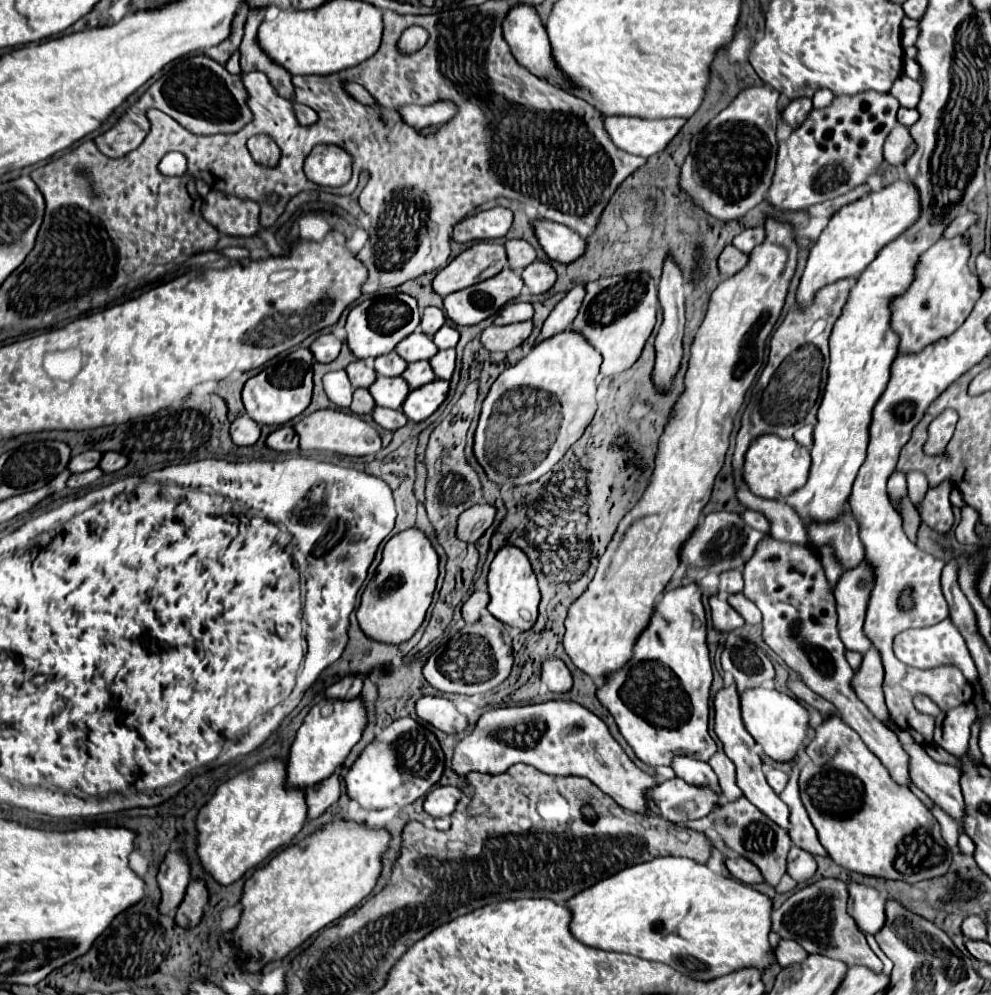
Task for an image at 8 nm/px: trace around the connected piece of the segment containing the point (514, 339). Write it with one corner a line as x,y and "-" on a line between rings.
532,321
512,323
512,325
504,325
504,327
490,325
482,331
480,341
488,351
512,351
524,339
528,339
530,331
532,331

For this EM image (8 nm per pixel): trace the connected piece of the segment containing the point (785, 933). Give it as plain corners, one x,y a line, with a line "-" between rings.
820,879
800,891
792,893
788,901
772,911
772,931
780,935
780,939
798,941
808,953
826,955
830,959
838,959
848,967
862,965
870,971
882,971
882,961
868,947
866,937
858,931
854,919
846,913
848,887
838,879

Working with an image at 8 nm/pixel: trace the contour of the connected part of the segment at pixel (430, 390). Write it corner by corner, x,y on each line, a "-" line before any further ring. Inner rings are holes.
434,379
432,383
422,385
420,389
412,391
402,405
404,415
416,423
428,419
444,403
444,399
448,395
448,387
450,387
448,381

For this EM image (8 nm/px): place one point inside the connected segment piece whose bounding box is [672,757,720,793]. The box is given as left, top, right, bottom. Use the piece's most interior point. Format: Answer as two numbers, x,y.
694,772

